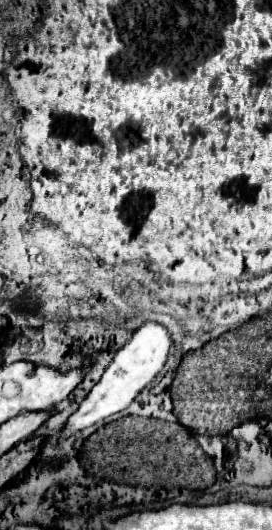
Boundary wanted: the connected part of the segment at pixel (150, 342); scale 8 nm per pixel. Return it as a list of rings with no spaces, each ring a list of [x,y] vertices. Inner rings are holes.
[[[146,322],[142,328],[138,328],[136,334],[132,336],[132,340],[122,350],[116,352],[114,360],[110,362],[110,366],[106,368],[102,378],[94,384],[94,388],[86,394],[86,398],[80,402],[78,410],[68,418],[66,426],[60,432],[58,442],[78,434],[80,430],[84,430],[88,426],[94,426],[96,422],[102,422],[110,414],[116,414],[116,412],[124,410],[136,398],[136,394],[142,392],[144,386],[150,380],[154,380],[154,376],[162,370],[162,366],[164,366],[164,362],[170,354],[170,346],[172,346],[170,334],[162,324]]]

